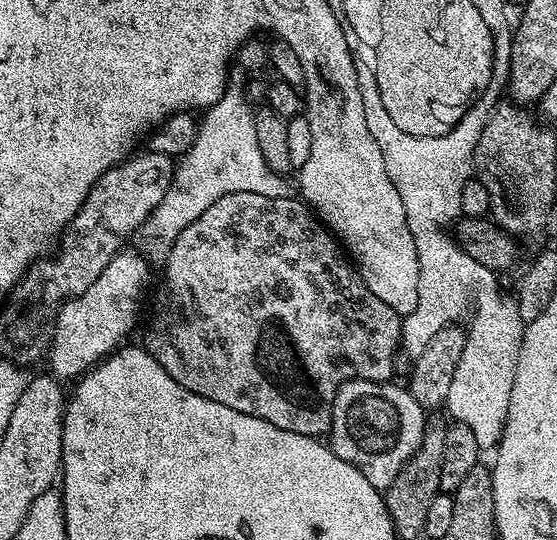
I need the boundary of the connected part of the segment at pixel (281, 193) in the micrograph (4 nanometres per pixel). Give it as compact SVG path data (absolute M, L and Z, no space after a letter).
M239 64L235 65L229 71L222 97L203 113L205 116L199 121L194 144L181 157L170 188L161 203L149 211L147 220L141 223L140 234L148 241L171 244L213 203L214 198L221 198L224 194L252 191L271 198L289 197L288 180L269 168L258 146L254 112L246 100L248 78L249 71Z

